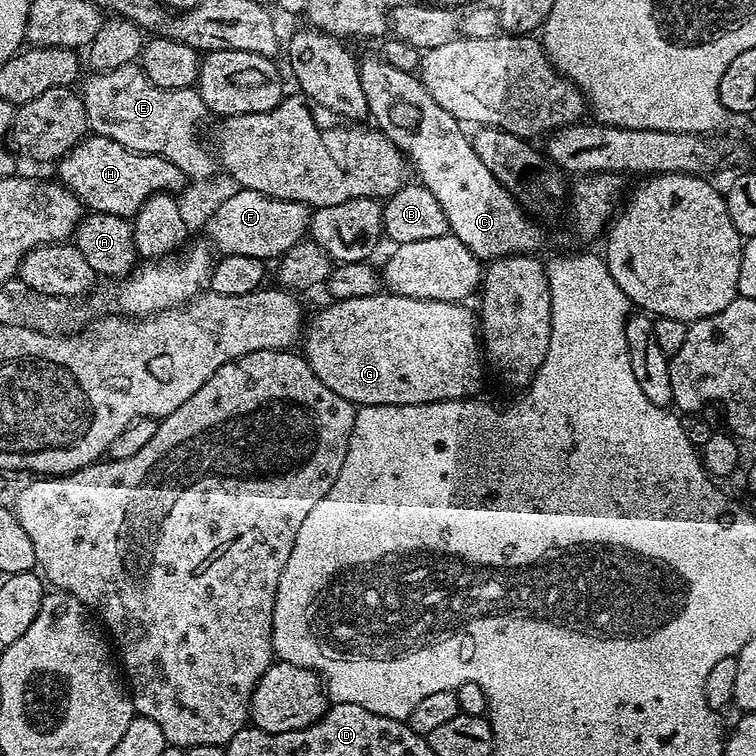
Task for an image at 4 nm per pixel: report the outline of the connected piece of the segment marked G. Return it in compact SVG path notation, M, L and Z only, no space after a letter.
M381 290L370 294L366 298L346 298L345 300L332 300L328 302L321 312L311 313L310 319L302 329L302 355L310 370L318 374L318 378L334 394L346 398L354 406L365 404L429 404L430 402L442 402L443 400L462 400L475 397L480 383L484 380L484 368L486 369L486 357L482 351L482 341L478 335L478 316L475 311L468 309L467 303L461 302L434 302L422 298L406 298L397 292Z

